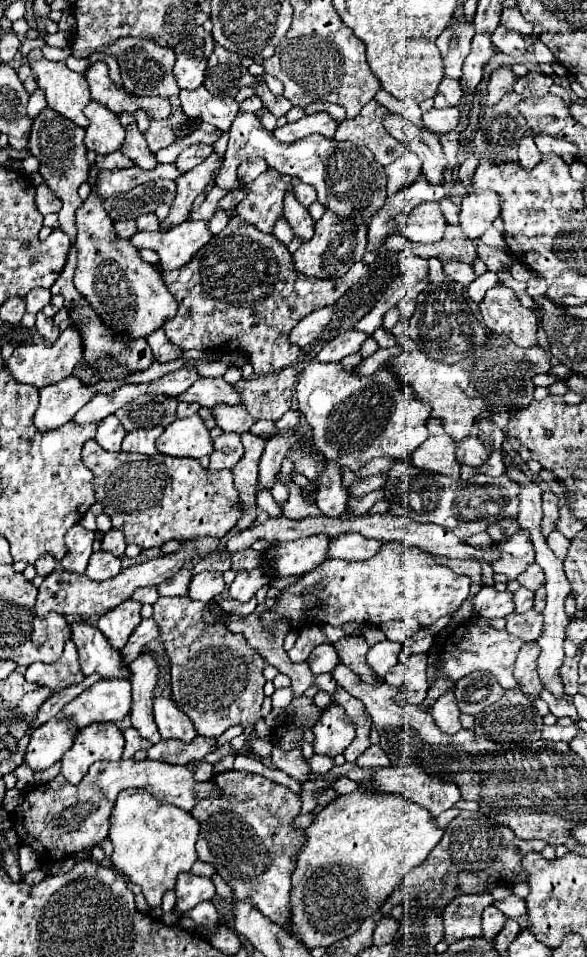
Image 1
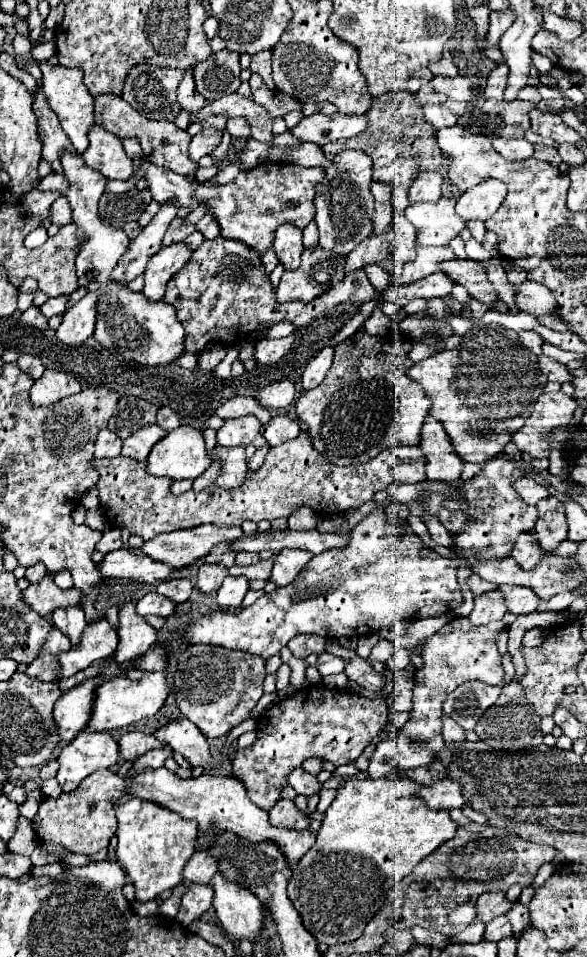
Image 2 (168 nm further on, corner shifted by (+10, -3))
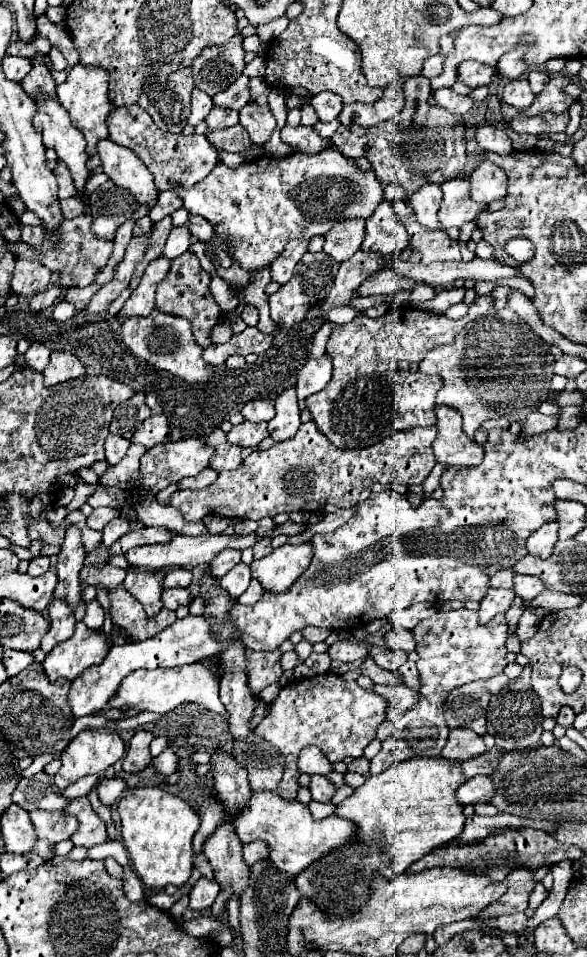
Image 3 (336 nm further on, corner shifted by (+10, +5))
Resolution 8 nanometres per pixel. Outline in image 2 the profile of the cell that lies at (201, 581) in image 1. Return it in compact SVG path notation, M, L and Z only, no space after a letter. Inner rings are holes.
M204 563L198 571L198 589L202 593L212 593L212 591L218 591L224 577L228 575L228 567L224 567L222 563Z

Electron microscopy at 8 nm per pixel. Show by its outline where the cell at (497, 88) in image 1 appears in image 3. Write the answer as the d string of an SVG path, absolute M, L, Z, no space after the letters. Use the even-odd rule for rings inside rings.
M518 47L518 49L502 55L500 61L498 61L498 65L496 65L496 71L504 79L518 79L526 71L524 47Z

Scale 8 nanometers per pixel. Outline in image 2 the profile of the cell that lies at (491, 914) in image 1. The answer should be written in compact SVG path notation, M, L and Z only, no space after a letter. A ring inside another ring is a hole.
M496 917L496 921L490 921L486 925L486 933L484 933L484 939L486 941L500 941L504 937L512 937L514 935L514 929L510 925L510 921L506 917Z

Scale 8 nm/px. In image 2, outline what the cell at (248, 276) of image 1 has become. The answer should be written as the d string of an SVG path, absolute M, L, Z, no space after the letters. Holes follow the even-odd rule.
M218 237L216 241L204 241L190 257L188 265L180 269L168 281L168 289L164 295L164 301L170 303L180 323L184 325L188 337L186 337L186 353L200 353L202 349L210 345L230 345L236 343L236 337L240 333L254 333L260 325L290 321L298 327L310 323L318 313L336 307L340 303L366 303L366 301L392 301L398 307L406 305L412 299L430 299L430 297L446 297L452 291L452 281L446 273L432 273L420 281L414 283L394 283L388 285L384 293L376 291L374 285L368 281L366 273L358 269L356 273L350 273L340 281L340 285L334 285L324 297L318 297L312 303L292 301L288 305L276 303L274 289L270 283L270 277L264 271L264 265L260 261L260 253L254 249L248 249L246 245L240 245L238 241L228 241L224 237Z

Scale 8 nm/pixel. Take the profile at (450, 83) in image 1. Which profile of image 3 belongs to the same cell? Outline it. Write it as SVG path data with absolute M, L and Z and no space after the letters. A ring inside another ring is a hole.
M464 61L458 67L458 79L472 89L478 85L490 85L492 77L494 77L494 69L478 61Z

